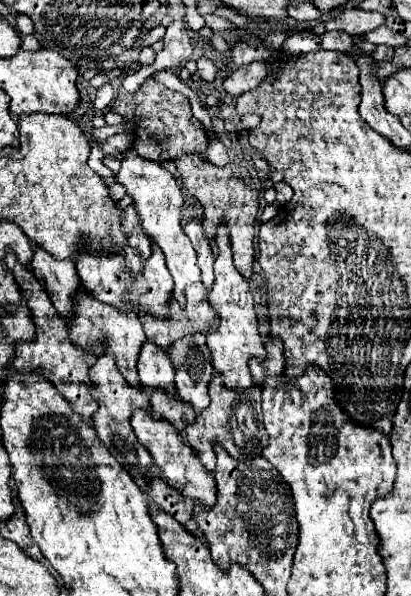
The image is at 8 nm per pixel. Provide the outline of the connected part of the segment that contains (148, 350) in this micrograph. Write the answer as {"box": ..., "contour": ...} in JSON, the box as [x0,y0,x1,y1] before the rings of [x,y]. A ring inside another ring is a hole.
{"box":[137,342,175,392],"contour":[[[145,342],[139,350],[139,360],[137,360],[137,372],[139,380],[147,388],[165,388],[173,392],[173,376],[175,368],[169,360],[169,356],[157,348],[153,342]]]}

